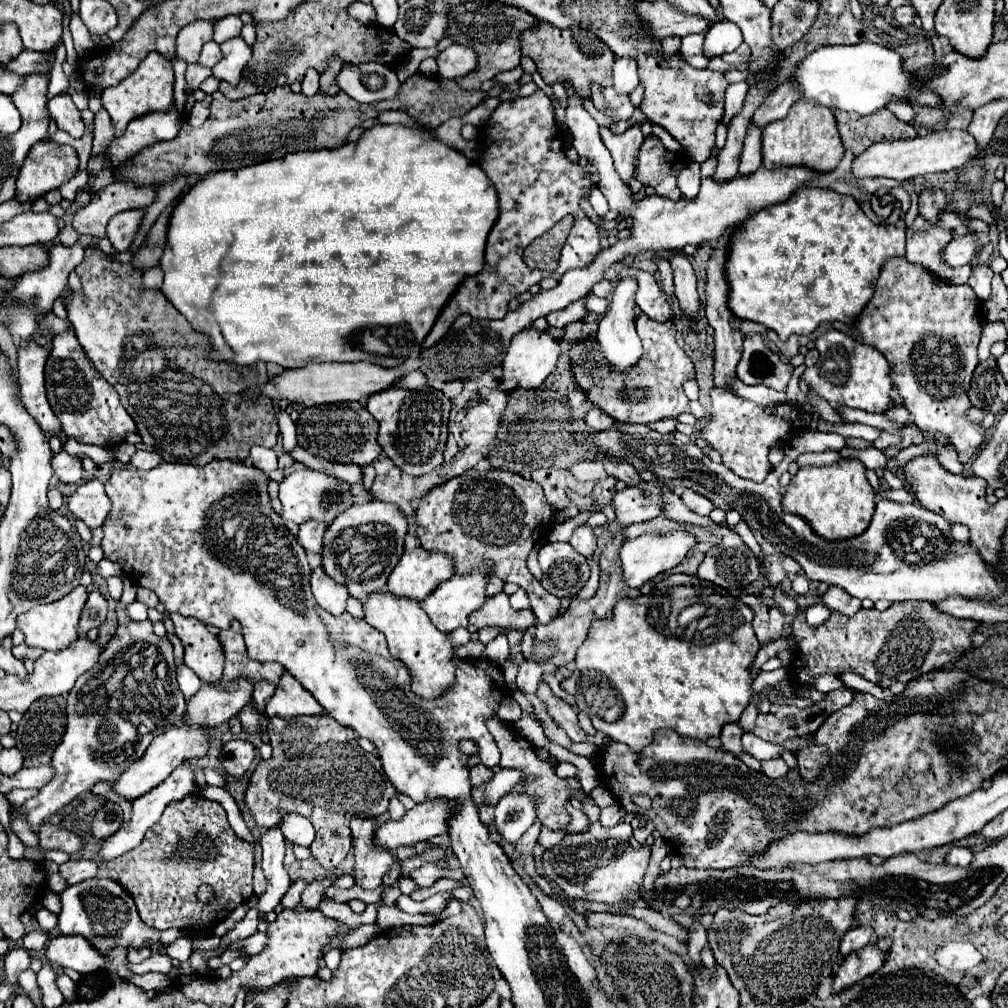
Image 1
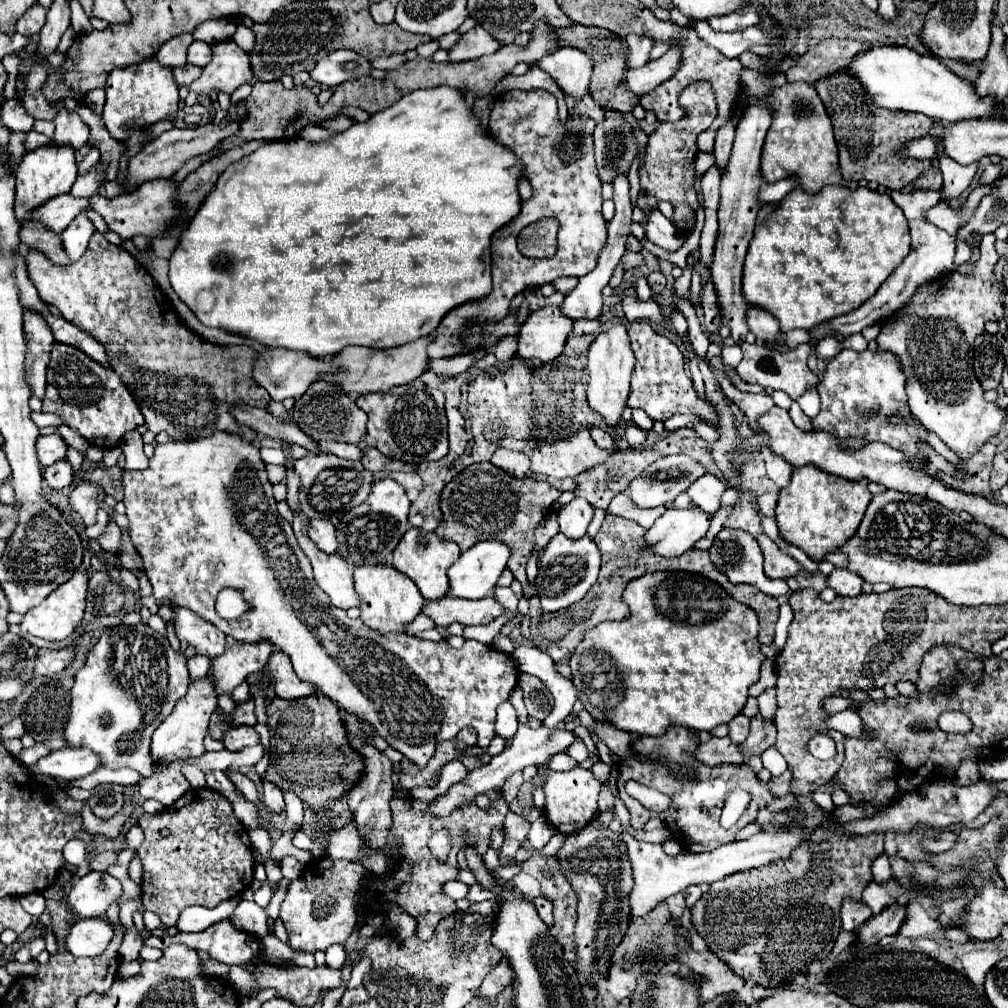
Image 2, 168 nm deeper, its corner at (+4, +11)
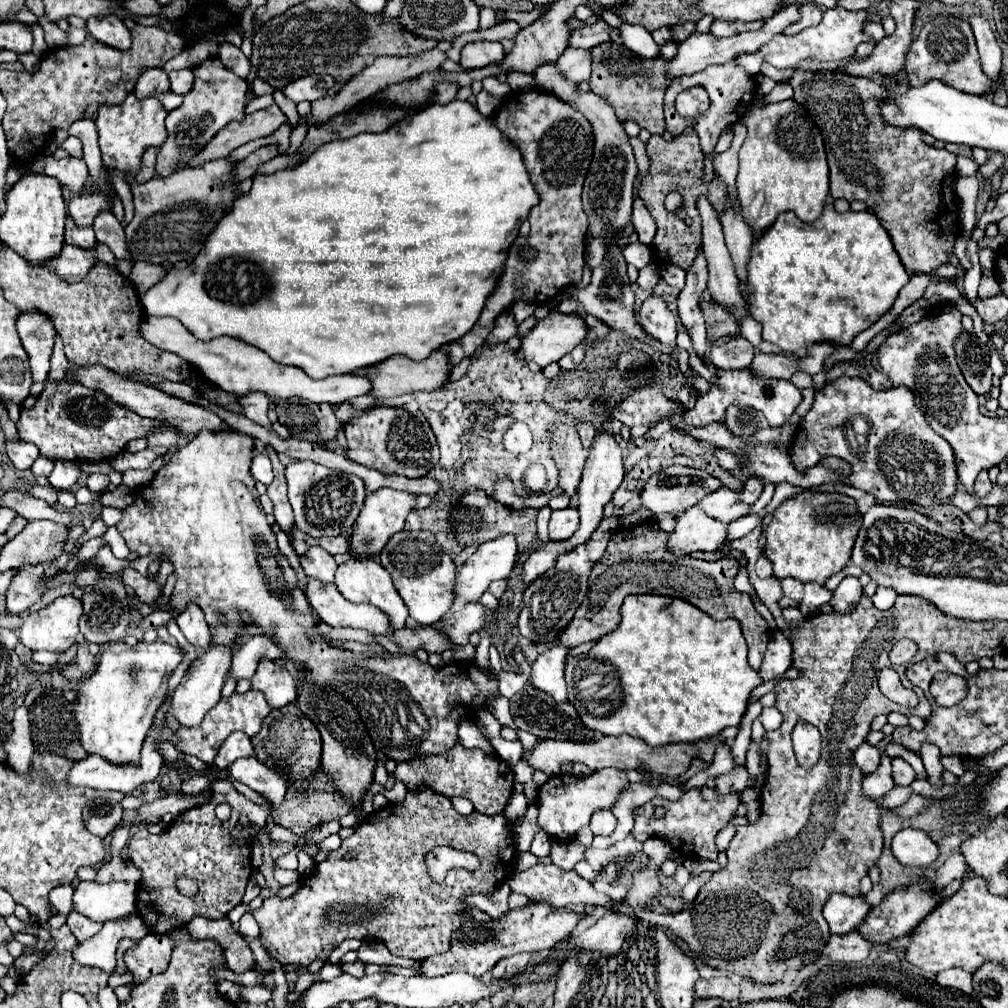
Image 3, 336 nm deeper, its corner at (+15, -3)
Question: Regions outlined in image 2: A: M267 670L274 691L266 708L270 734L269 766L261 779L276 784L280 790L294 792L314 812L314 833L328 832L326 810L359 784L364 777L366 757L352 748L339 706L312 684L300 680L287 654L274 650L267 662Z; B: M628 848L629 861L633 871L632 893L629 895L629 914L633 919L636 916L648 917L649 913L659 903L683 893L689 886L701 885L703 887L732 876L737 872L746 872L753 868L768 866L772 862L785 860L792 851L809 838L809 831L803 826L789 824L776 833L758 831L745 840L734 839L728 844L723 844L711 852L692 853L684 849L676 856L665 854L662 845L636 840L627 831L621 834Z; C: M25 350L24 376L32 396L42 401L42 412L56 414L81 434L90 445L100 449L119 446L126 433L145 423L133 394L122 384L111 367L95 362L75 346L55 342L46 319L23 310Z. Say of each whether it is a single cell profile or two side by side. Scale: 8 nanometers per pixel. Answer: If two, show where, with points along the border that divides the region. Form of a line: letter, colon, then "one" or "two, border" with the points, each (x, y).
A: two, border (318, 690), (312, 695), (289, 700), (282, 699), (273, 694)
B: one
C: two, border (55, 342), (52, 345), (46, 366), (46, 385), (42, 400)

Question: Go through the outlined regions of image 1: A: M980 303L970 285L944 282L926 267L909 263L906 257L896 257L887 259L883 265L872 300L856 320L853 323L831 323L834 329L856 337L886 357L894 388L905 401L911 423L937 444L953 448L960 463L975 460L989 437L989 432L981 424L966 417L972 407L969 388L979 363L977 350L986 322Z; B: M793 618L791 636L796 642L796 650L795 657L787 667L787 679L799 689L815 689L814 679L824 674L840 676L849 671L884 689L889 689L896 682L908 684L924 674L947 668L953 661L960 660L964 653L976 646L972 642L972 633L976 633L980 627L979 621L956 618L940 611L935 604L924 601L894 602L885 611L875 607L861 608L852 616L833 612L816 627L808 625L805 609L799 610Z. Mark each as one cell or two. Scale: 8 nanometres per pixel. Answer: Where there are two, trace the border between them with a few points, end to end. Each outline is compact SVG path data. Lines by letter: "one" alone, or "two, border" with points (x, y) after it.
A: one
B: one

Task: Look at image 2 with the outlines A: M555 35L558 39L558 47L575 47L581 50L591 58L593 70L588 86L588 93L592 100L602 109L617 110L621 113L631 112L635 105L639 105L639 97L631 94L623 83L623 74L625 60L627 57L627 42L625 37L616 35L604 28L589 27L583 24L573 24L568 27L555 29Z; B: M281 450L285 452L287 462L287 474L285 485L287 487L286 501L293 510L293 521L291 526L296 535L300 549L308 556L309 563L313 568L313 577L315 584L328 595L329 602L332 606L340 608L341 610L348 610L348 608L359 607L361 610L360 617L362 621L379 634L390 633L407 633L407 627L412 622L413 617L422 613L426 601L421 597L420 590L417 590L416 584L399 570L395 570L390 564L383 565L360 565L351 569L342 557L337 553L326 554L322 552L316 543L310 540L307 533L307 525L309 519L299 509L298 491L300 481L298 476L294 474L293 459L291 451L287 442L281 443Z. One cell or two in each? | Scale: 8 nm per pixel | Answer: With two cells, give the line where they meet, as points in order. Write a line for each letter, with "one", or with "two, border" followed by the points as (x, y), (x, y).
A: one
B: two, border (352, 570), (353, 588), (358, 597), (359, 606)

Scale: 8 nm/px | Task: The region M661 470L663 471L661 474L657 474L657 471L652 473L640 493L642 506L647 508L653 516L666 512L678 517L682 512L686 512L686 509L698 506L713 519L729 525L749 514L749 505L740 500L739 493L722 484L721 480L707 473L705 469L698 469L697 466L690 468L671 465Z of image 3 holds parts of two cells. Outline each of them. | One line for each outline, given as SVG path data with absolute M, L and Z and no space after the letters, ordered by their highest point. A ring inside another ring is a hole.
M671 465L661 470L663 471L661 474L657 474L657 471L652 473L640 493L642 506L647 508L653 516L666 512L678 517L682 512L686 512L686 509L696 506L704 496L717 491L724 485L716 476L707 473L705 469L698 469L697 466L690 468Z
M725 485L704 496L696 506L726 525L749 514L749 505L740 500L739 493Z

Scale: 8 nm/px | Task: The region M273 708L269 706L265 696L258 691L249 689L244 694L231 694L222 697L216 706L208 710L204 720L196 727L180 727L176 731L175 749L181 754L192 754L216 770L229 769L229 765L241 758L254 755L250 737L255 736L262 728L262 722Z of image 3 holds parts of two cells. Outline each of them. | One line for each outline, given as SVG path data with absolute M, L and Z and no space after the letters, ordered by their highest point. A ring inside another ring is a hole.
M252 689L244 694L235 692L231 696L222 697L216 706L208 710L201 724L192 728L180 727L176 731L175 749L181 754L196 756L211 767L214 765L214 758L219 753L222 744L225 743L232 732L242 731L246 736L255 736L261 731L262 722L271 711L273 711L273 708L267 703L265 696Z
M242 731L232 732L214 758L213 766L218 771L229 769L229 765L233 762L253 755L254 749L250 736L246 736Z

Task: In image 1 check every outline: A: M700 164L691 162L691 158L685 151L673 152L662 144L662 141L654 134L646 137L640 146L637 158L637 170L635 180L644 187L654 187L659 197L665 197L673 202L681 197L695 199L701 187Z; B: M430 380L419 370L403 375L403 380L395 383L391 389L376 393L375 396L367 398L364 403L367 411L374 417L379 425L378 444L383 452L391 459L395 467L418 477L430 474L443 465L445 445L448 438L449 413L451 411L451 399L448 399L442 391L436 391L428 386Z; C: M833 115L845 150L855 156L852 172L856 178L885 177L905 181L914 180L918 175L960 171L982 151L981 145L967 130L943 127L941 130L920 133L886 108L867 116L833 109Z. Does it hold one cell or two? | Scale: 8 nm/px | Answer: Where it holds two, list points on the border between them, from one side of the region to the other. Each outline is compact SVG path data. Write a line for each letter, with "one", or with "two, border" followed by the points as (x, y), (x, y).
A: two, border (690, 161), (676, 177), (679, 191), (683, 195)
B: two, border (427, 385), (418, 389), (395, 386)
C: two, border (920, 133), (911, 139), (877, 141), (855, 157)

